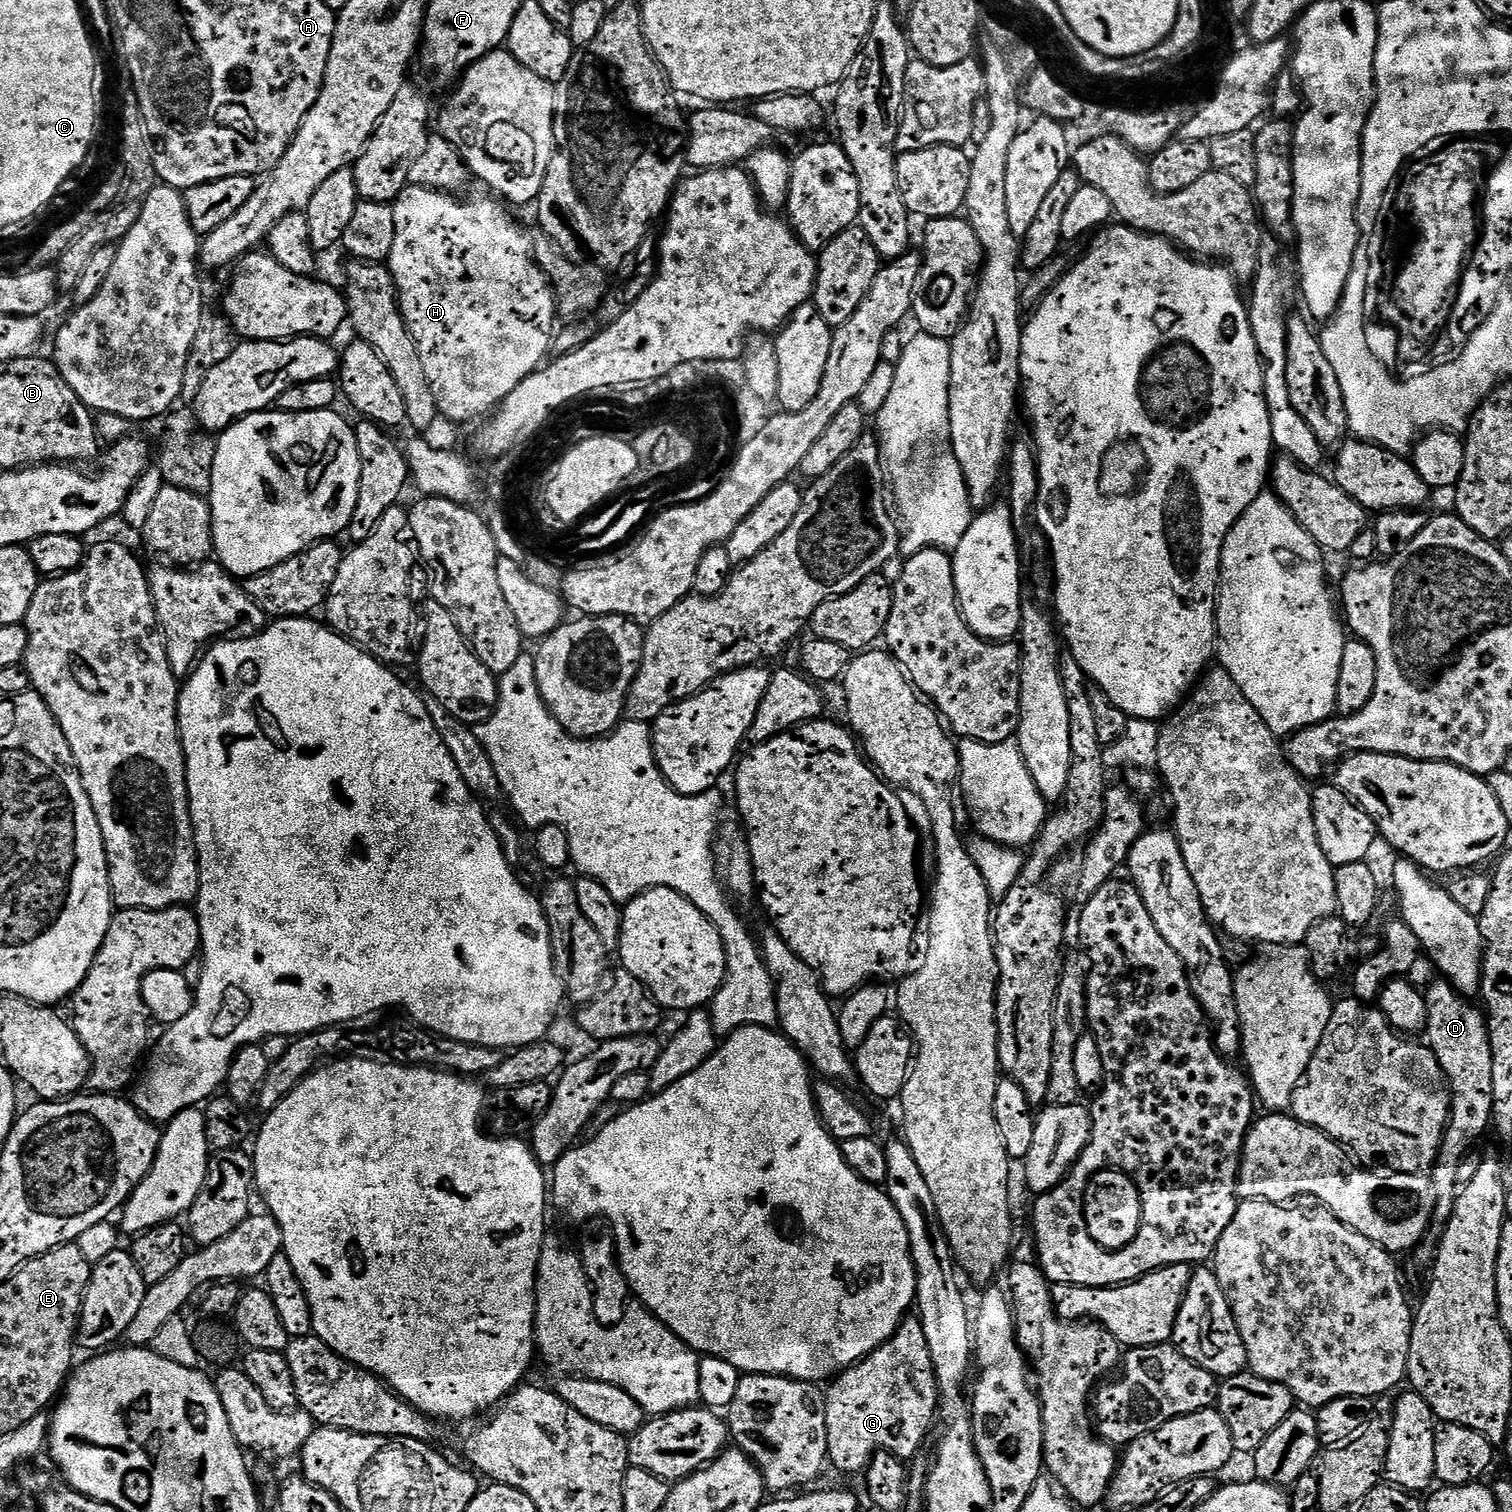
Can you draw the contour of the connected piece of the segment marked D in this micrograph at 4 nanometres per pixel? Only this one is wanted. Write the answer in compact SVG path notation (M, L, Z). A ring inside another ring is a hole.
M1436 978L1436 981L1426 988L1426 995L1428 997L1426 1043L1438 1058L1444 1076L1448 1080L1448 1088L1452 1091L1448 1128L1444 1131L1436 1162L1430 1169L1432 1184L1439 1193L1436 1198L1435 1219L1447 1222L1452 1217L1454 1203L1452 1195L1460 1184L1458 1178L1460 1161L1477 1147L1476 1140L1483 1138L1484 1131L1487 1133L1492 1123L1494 1054L1490 1050L1485 1013L1479 1007L1476 1009L1469 997L1457 992L1455 986L1443 978Z

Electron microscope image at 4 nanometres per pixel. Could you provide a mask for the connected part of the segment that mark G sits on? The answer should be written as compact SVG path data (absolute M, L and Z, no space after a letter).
M919 1315L905 1316L896 1333L881 1348L840 1373L830 1387L824 1401L831 1467L840 1472L863 1473L872 1455L881 1450L905 1462L916 1458L911 1456L919 1454L942 1404L930 1346L926 1346Z

